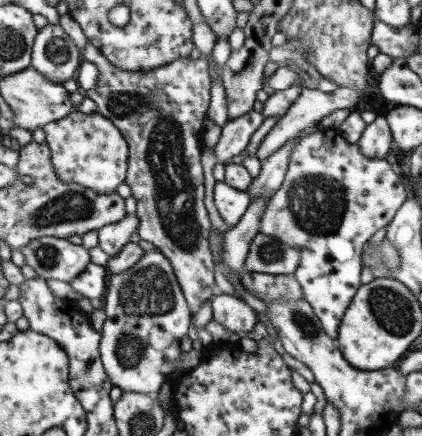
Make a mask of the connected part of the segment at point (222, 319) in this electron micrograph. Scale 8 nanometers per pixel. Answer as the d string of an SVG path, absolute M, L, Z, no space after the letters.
M218 293L211 301L214 320L233 333L245 335L259 323L257 312L241 298Z

